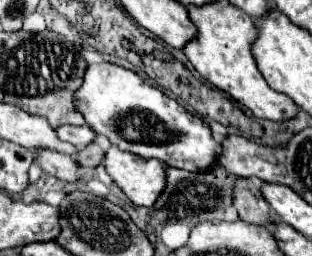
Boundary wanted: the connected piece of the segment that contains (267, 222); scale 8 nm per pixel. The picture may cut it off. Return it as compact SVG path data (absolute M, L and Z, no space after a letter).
M256 177L252 179L238 179L236 193L234 193L234 207L242 221L252 225L270 227L278 221L276 213L268 205L268 201L260 192L262 181Z

